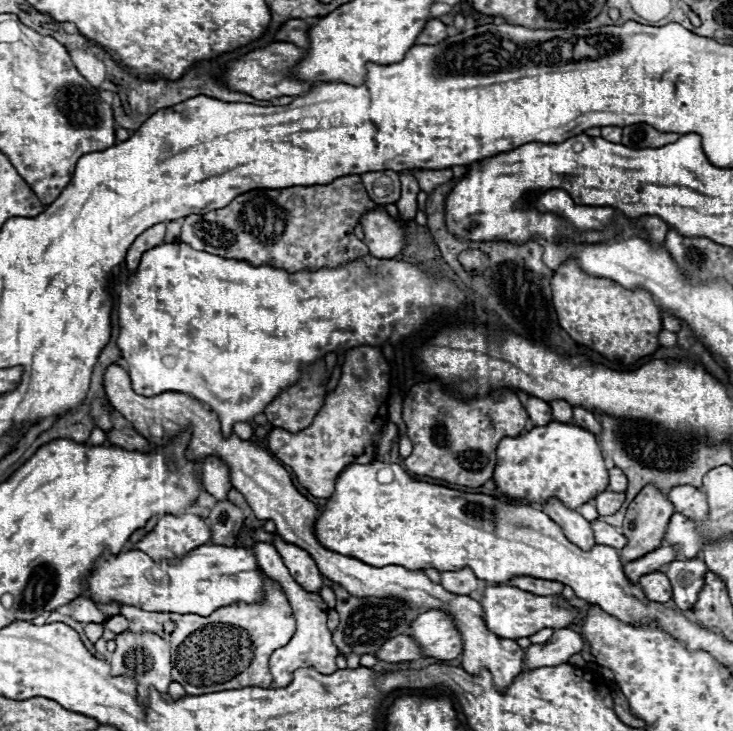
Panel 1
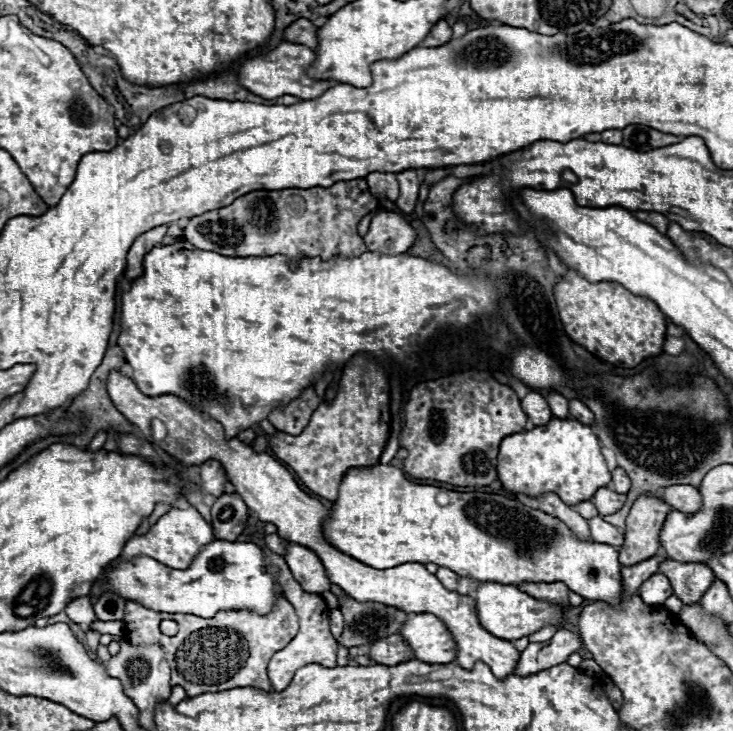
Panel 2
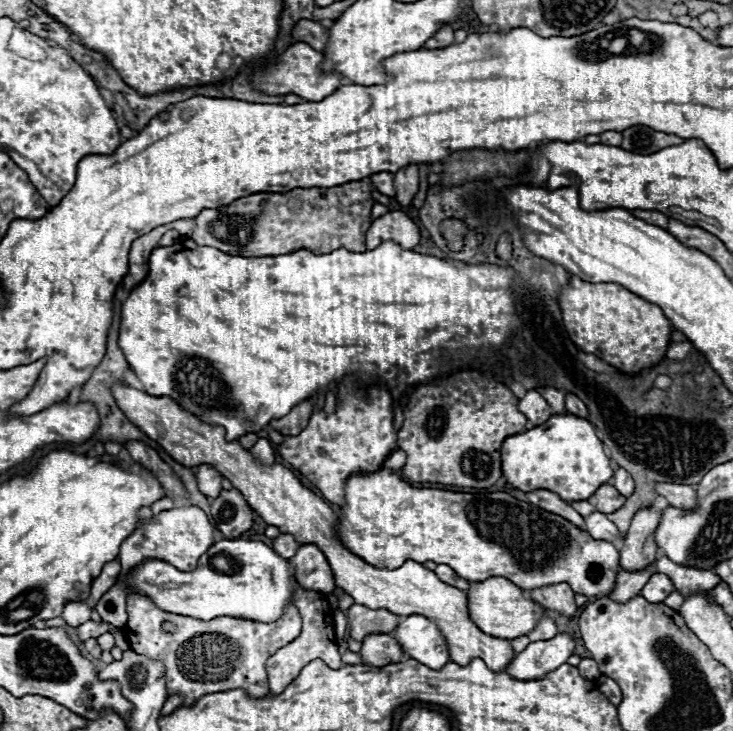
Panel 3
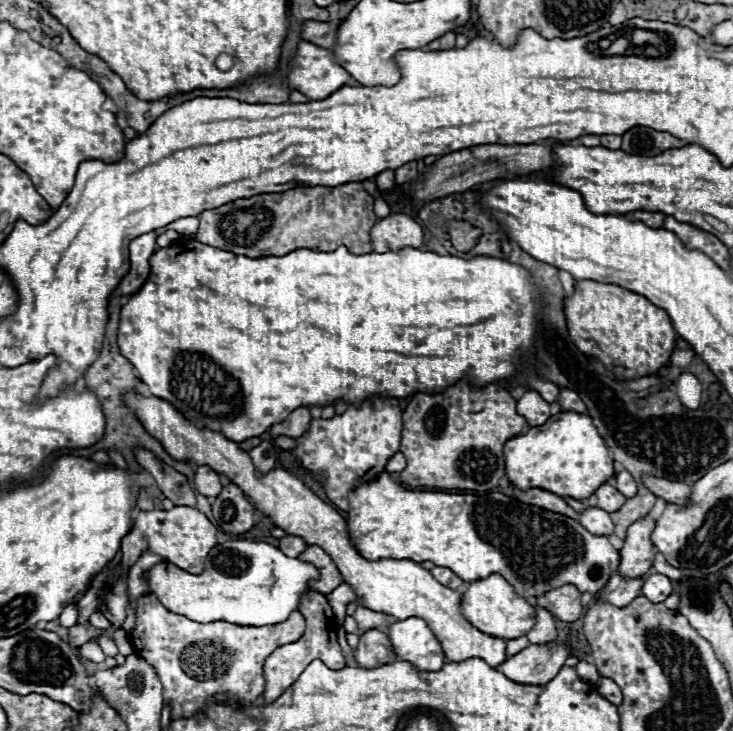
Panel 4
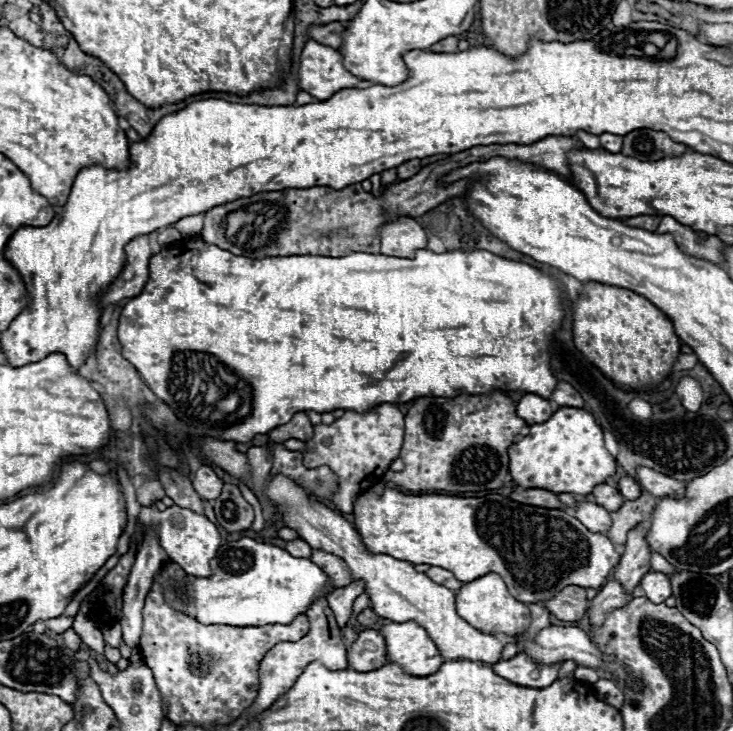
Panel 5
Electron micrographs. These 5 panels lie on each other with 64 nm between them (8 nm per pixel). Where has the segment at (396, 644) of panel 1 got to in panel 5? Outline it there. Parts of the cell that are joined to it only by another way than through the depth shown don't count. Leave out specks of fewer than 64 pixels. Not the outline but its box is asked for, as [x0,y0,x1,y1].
[348,630,386,672]

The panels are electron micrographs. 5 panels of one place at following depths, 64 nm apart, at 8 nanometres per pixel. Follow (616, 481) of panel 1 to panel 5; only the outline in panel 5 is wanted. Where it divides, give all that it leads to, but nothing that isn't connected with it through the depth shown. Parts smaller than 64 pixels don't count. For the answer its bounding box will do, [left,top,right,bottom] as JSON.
[618,476,640,500]

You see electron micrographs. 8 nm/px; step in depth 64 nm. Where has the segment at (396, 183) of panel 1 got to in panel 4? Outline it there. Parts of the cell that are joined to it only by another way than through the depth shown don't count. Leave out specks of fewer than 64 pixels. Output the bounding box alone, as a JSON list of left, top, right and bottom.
[376,170,394,194]

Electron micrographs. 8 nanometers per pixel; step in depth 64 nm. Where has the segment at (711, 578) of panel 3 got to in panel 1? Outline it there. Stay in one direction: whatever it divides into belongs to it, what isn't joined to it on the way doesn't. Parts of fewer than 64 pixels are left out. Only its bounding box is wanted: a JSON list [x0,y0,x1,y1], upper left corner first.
[666,556,706,610]

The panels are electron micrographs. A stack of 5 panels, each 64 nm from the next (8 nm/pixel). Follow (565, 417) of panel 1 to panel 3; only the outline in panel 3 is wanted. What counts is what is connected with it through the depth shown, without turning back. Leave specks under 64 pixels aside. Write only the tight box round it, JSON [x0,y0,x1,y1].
[540,388,566,414]

